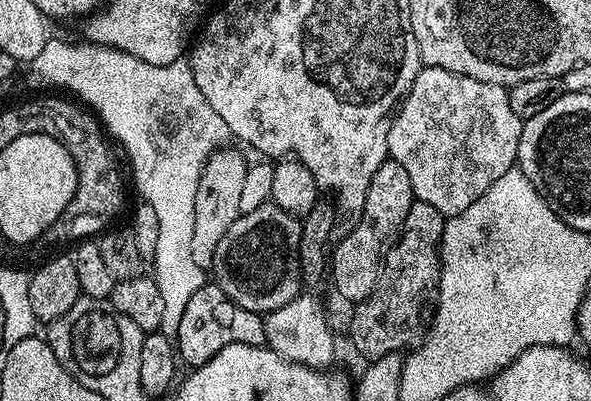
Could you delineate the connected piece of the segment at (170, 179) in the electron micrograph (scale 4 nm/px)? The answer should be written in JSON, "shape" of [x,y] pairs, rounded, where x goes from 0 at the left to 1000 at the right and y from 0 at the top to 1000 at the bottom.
{"shape":[[[81,95],[76,122],[59,147],[56,175],[76,204],[115,217],[122,239],[135,237],[139,254],[171,299],[186,344],[215,374],[228,466],[242,484],[240,504],[259,511],[266,529],[259,693],[279,748],[274,833],[294,840],[320,741],[347,711],[345,668],[327,651],[327,511],[337,431],[357,379],[382,359],[377,354],[387,347],[387,329],[381,302],[347,252],[340,222],[330,217],[315,145],[286,162],[252,162],[195,117],[166,117],[146,102],[135,110],[132,117],[107,97]]]}

